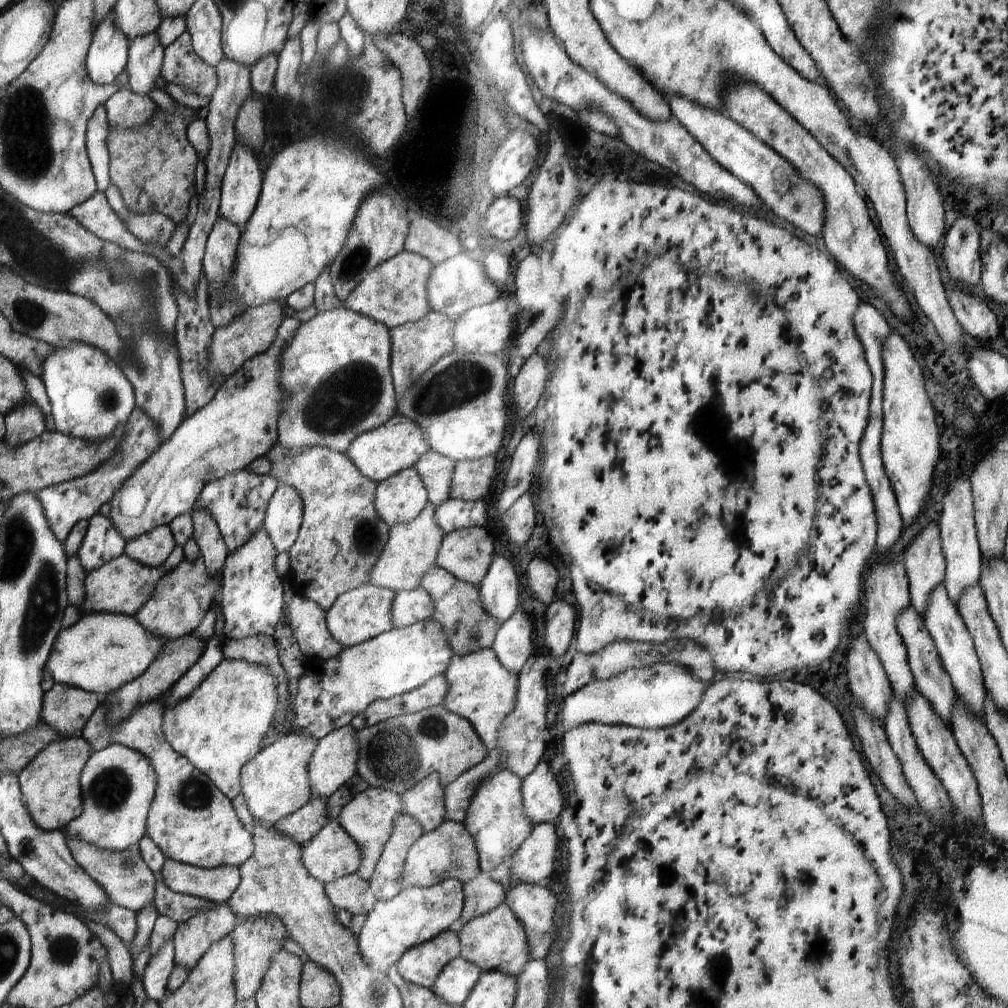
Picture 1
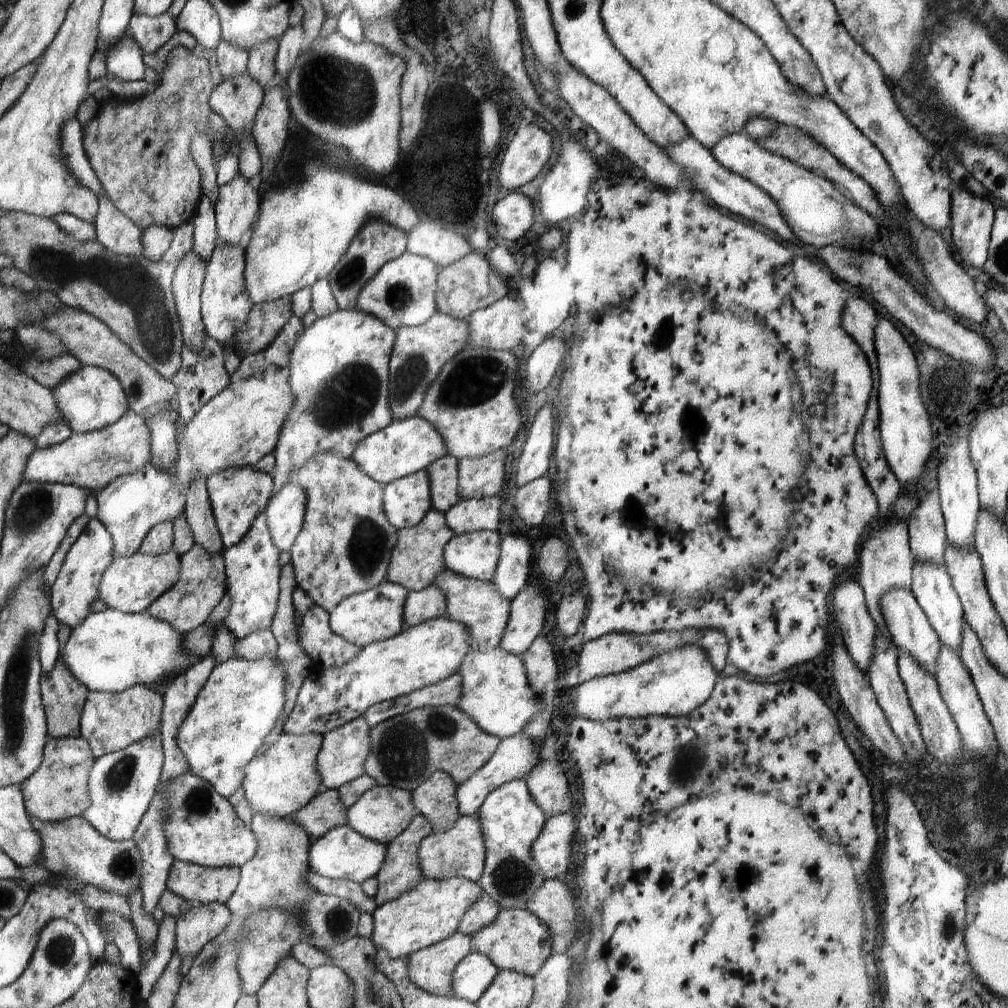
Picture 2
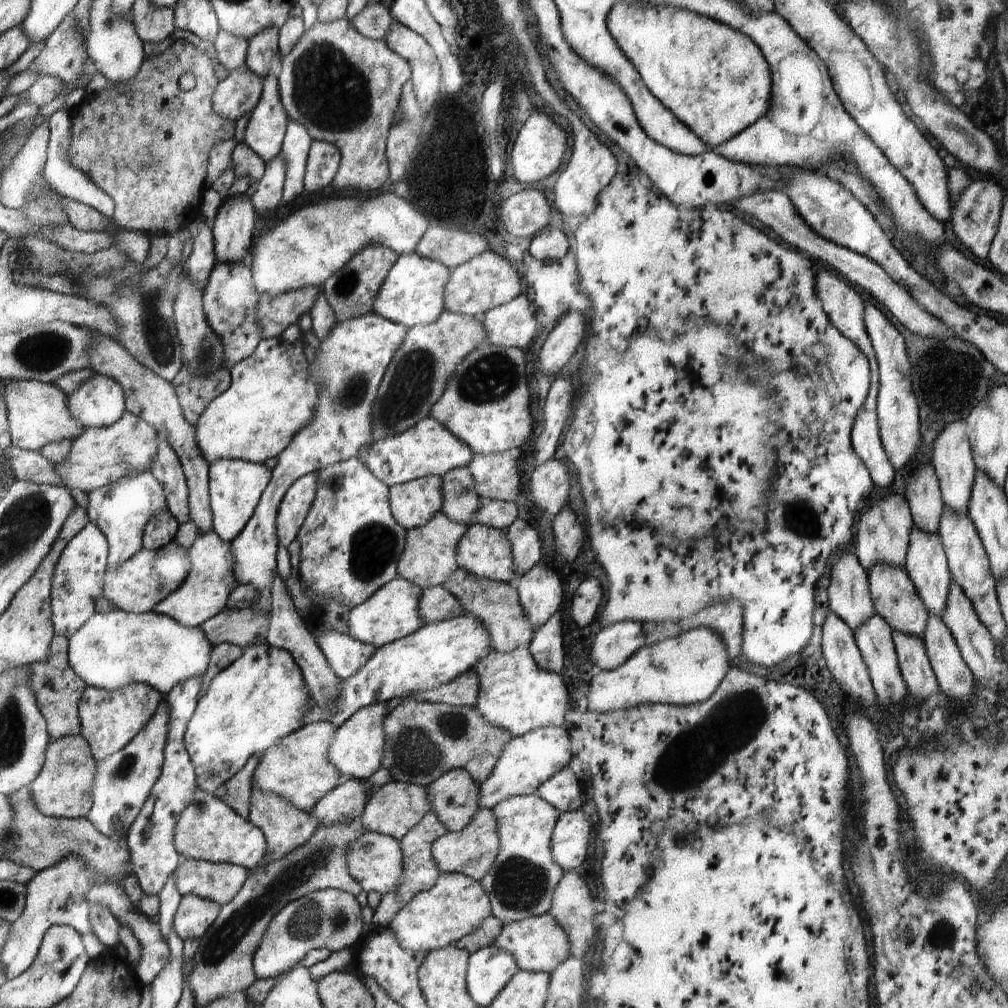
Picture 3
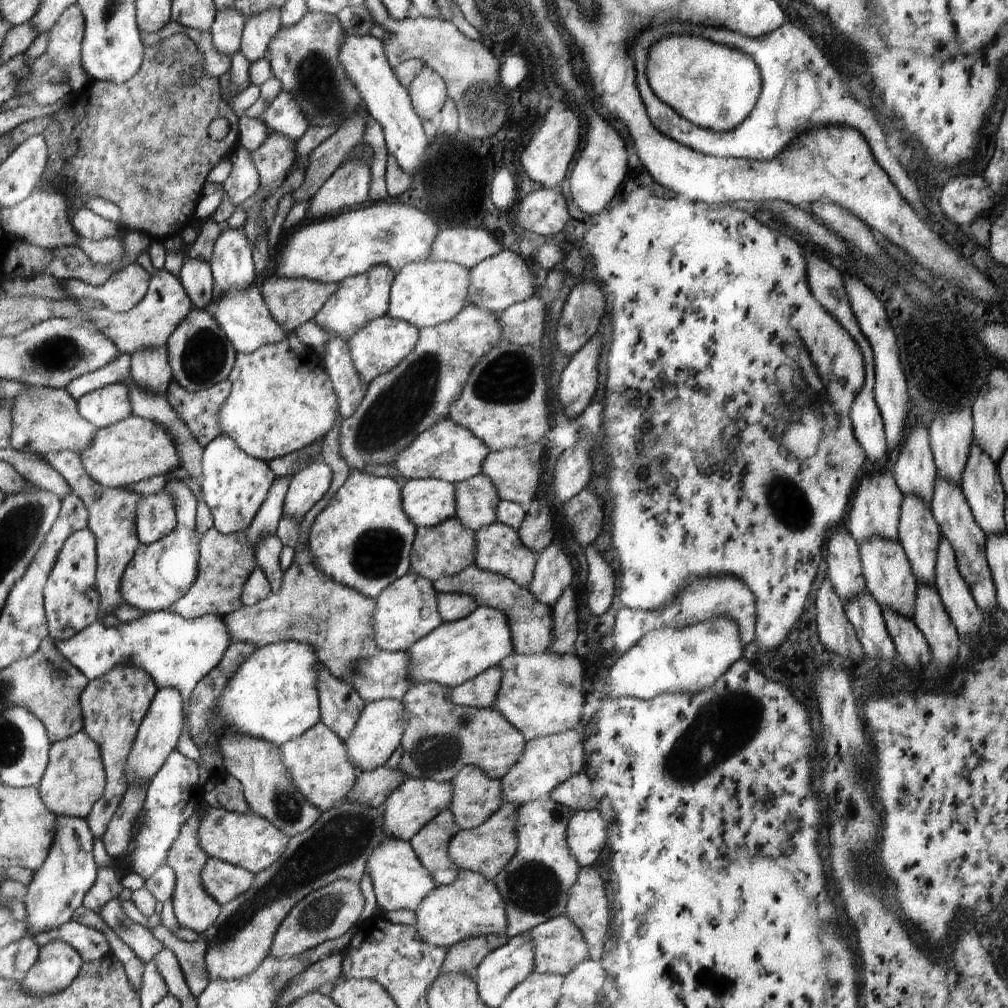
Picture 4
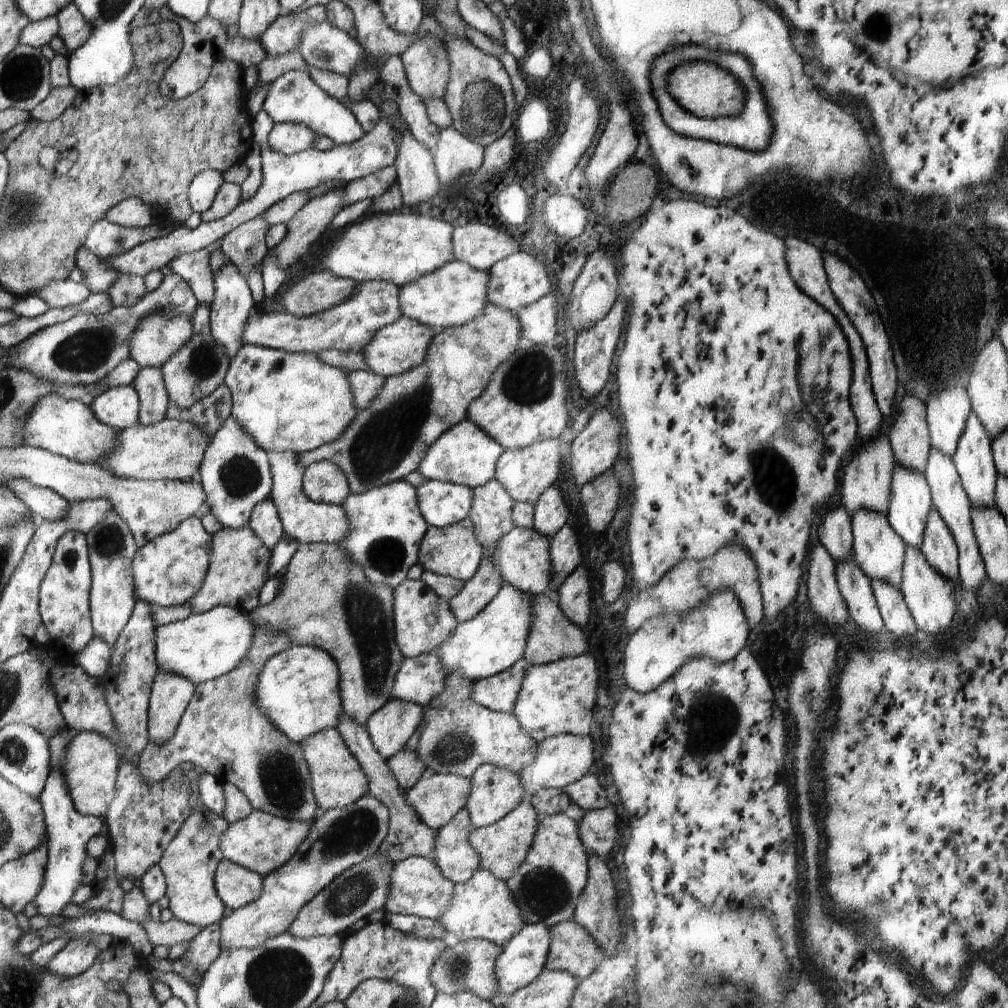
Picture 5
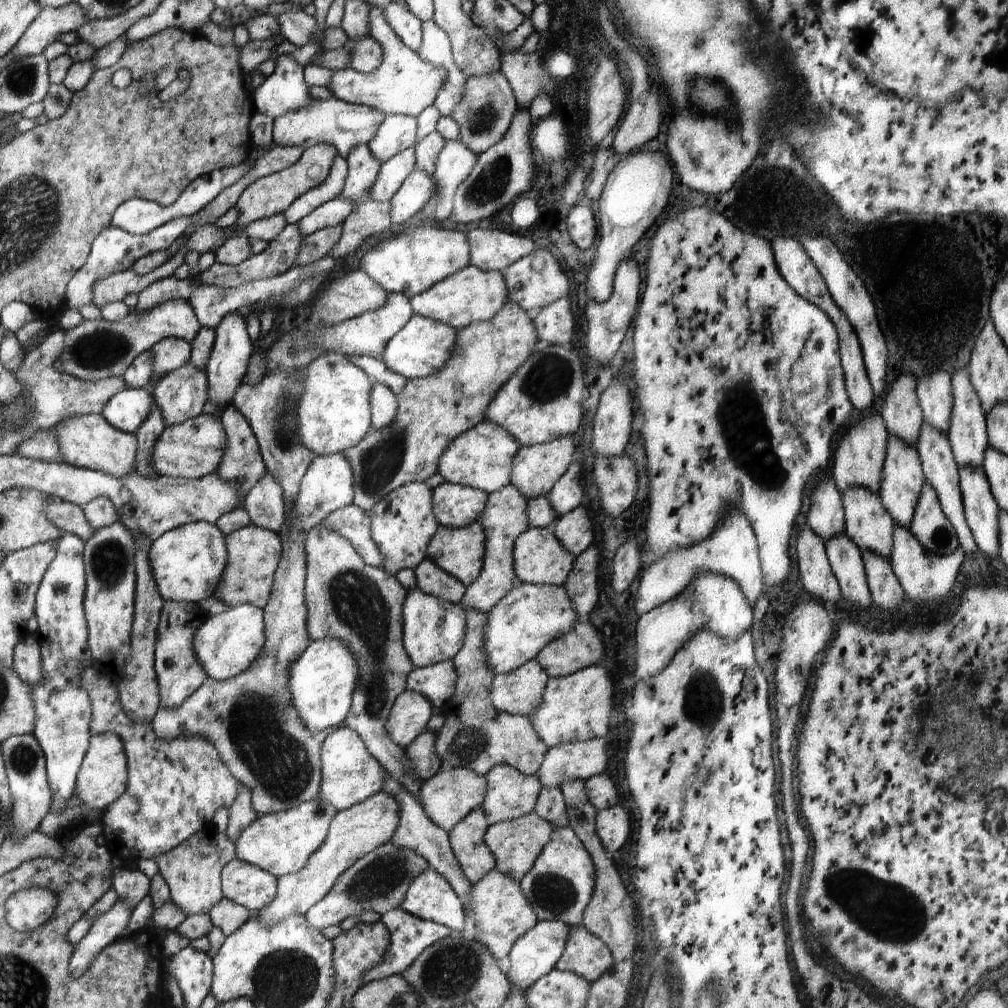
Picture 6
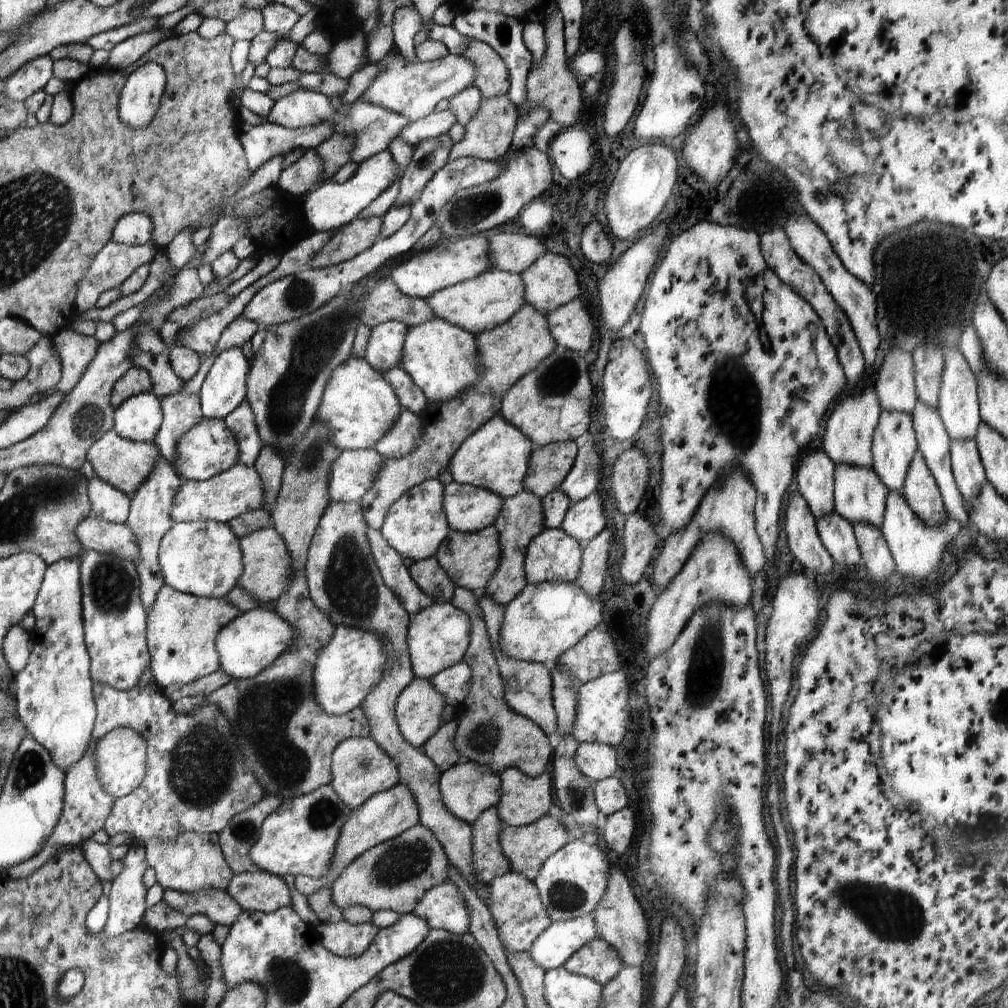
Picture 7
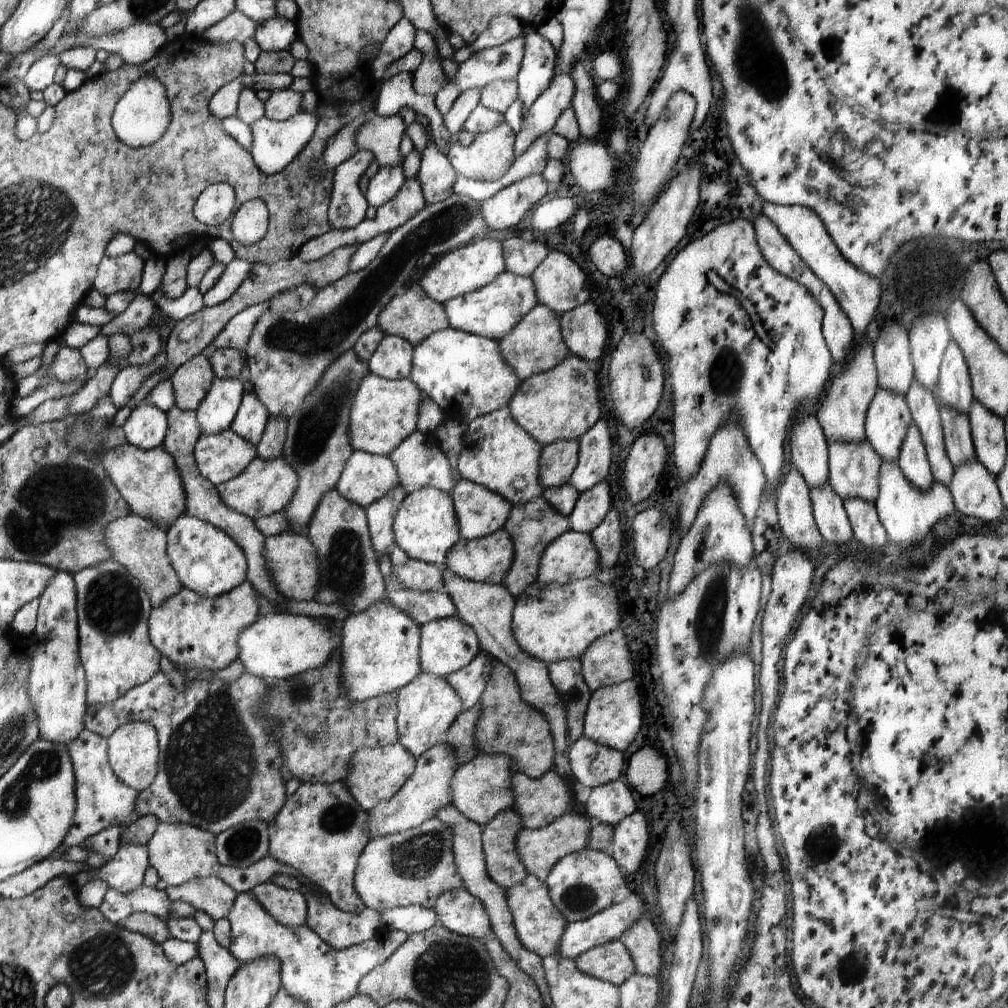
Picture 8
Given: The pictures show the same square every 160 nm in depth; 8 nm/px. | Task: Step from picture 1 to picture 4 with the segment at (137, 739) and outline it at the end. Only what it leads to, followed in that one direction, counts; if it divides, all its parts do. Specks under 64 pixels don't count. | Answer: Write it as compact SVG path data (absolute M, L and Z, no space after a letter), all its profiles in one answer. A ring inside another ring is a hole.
M119 666L108 675L92 680L82 693L83 732L92 738L102 750L103 766L106 770L106 786L103 796L92 807L86 820L93 838L104 835L112 816L126 793L128 780L125 767L131 755L132 744L138 739L140 724L151 708L152 700L159 691L154 678L148 676L140 666ZM203 807L199 812L199 844L210 857L246 868L254 874L271 867L287 851L290 838L274 824L256 814L229 812L224 808Z

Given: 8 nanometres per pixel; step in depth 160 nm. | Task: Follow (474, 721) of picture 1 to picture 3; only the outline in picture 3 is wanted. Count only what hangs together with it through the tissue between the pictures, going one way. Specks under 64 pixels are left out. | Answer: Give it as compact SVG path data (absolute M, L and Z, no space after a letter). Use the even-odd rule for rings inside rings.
M521 646L507 653L490 650L484 656L484 659L476 664L473 671L479 677L480 686L479 701L476 708L479 710L480 716L490 724L507 729L514 738L526 735L540 727L550 725L562 727L564 725L564 716L566 716L566 710L568 710L566 708L566 704L568 704L566 684L562 686L562 676L560 674L554 674L552 671L540 668L531 655L530 648Z

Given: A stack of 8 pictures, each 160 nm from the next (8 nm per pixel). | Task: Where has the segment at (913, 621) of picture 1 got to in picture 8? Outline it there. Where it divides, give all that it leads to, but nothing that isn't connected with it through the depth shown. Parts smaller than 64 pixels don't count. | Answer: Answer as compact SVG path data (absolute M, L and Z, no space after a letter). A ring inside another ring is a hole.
M867 440L862 442L835 442L827 444L829 455L828 484L832 486L836 496L842 500L864 500L864 502L876 502L878 488L880 488L881 458L872 450Z

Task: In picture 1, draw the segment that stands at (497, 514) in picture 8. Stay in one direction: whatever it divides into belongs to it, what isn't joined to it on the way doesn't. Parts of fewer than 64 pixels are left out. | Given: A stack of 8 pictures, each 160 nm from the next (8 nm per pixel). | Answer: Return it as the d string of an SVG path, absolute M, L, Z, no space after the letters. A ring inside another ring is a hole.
M415 467L380 482L375 492L375 508L388 526L411 522L429 502L427 488Z

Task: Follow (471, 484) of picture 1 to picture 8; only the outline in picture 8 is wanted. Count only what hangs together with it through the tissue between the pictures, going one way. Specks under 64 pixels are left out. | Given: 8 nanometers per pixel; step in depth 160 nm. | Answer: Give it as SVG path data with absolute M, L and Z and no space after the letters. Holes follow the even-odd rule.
M560 440L542 446L539 481L544 489L560 488L571 481L579 463L579 442Z

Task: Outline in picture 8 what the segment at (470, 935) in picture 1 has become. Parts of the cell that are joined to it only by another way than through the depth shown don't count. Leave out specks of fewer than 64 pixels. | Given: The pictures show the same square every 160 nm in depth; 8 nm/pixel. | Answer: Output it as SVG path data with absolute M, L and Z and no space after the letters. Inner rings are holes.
M622 940L592 947L575 958L583 973L619 987L635 972L635 961Z

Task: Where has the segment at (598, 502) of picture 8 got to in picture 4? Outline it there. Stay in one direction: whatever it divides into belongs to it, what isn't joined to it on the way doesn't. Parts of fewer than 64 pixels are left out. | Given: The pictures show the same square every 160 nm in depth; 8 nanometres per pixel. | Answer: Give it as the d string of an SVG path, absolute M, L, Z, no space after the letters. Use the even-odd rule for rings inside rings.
M552 544L538 555L534 579L526 586L536 600L552 608L572 582L572 566L562 546Z

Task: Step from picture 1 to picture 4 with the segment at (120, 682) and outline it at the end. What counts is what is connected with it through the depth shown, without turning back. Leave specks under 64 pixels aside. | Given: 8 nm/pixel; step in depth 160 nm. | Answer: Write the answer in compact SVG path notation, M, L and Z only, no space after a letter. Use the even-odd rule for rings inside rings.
M168 610L151 611L144 614L142 618L134 620L134 622L119 623L117 621L111 624L98 620L96 623L90 624L79 635L72 636L72 639L57 642L58 650L91 682L100 679L102 676L108 675L119 666L140 666L148 676L154 678L158 688L174 688L181 696L184 704L184 728L179 736L176 750L183 756L195 761L196 764L200 760L200 751L190 738L190 728L188 728L188 704L190 704L191 696L194 694L195 688L199 685L201 679L205 679L221 662L227 653L227 649L232 644L231 633L228 632L226 621L219 616L204 615L200 619L184 619L176 613Z

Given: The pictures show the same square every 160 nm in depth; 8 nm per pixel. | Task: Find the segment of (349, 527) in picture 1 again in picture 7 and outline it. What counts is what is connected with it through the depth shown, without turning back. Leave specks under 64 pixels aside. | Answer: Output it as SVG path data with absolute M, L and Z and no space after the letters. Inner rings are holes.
M428 479L412 487L406 494L396 500L388 511L380 532L388 544L399 552L401 557L419 561L434 557L440 543L450 535L451 527L443 509L443 494L445 486L439 479Z

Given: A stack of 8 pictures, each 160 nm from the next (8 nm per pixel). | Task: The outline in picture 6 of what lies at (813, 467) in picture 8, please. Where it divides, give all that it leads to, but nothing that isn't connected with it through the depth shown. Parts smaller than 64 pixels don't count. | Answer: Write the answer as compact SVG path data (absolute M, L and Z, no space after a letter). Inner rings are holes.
M824 476L810 493L810 505L806 522L825 542L837 534L844 533L845 514L838 490L832 476Z

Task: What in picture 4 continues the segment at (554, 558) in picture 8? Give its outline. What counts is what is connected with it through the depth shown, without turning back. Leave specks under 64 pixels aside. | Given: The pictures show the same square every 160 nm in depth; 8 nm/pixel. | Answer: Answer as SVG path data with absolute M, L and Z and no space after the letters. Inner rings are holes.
M495 522L476 530L475 538L475 566L477 568L507 577L509 580L515 581L520 587L526 587L532 583L538 555L523 544L519 538L518 530Z

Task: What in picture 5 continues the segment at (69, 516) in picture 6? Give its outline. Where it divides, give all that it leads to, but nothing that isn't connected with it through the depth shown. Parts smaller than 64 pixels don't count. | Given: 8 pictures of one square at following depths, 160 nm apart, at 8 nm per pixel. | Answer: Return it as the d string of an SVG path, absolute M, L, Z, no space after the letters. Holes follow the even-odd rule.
M10 480L5 484L15 492L24 504L28 505L31 512L42 521L60 520L66 516L68 510L68 501L62 498L58 492L38 486L28 484L26 480Z

